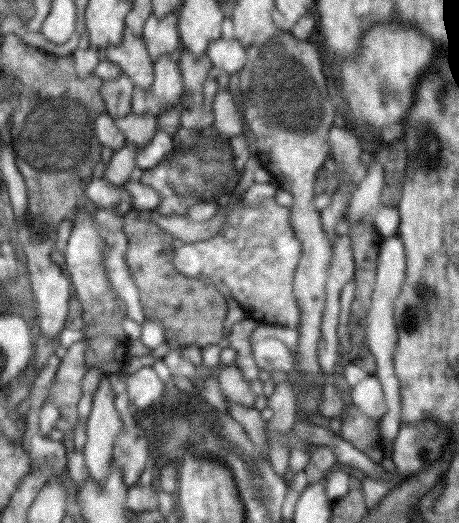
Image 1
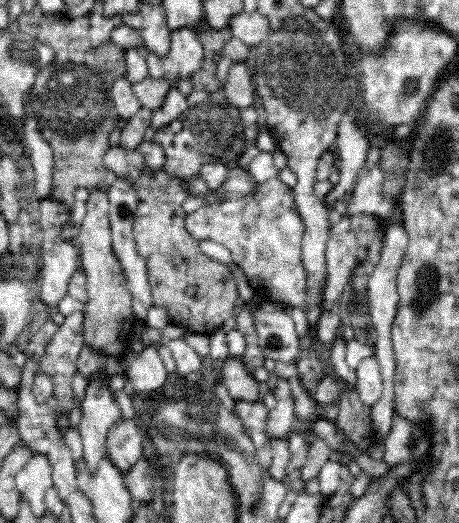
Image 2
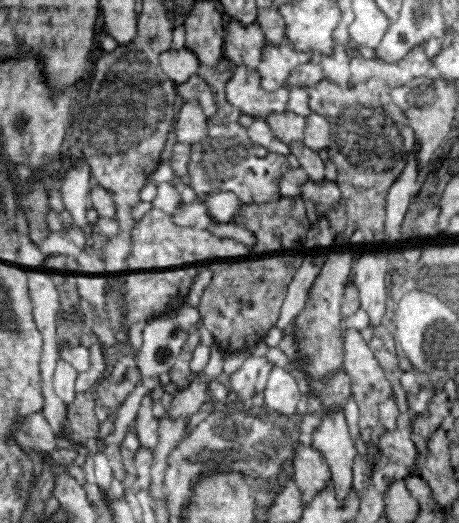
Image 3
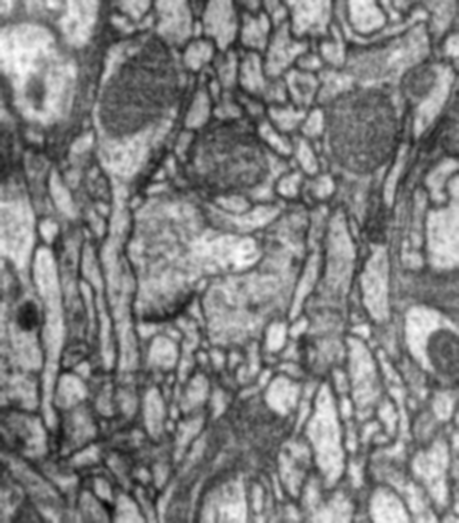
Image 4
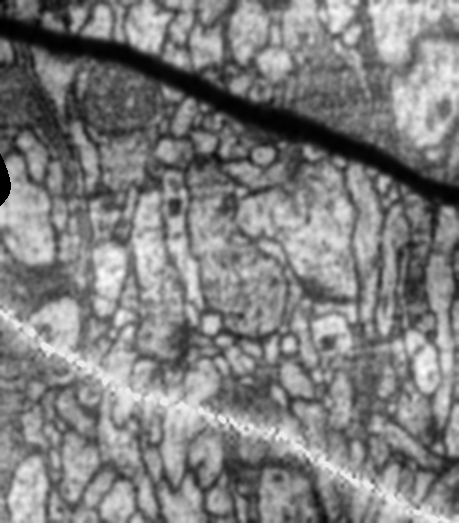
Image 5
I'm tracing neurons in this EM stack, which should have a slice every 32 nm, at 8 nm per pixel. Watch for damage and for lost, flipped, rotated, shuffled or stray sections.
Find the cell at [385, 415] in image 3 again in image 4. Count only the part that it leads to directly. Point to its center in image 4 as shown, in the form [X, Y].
[385, 413]

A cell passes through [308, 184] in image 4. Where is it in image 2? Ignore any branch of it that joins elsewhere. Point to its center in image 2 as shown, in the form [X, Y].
[126, 164]

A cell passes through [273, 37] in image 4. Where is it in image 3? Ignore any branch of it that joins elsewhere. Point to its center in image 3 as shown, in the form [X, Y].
[278, 60]

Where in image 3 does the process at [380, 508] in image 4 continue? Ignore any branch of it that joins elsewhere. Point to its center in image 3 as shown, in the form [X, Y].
[400, 510]

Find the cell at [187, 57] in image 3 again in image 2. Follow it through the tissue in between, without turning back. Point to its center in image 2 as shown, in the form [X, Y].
[251, 26]

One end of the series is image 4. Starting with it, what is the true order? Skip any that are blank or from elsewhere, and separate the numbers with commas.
4, 1, 5, 2, 3

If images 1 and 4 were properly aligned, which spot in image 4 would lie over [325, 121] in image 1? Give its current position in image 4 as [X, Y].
[99, 124]

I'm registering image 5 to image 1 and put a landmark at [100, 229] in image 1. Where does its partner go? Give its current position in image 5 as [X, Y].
[166, 188]

